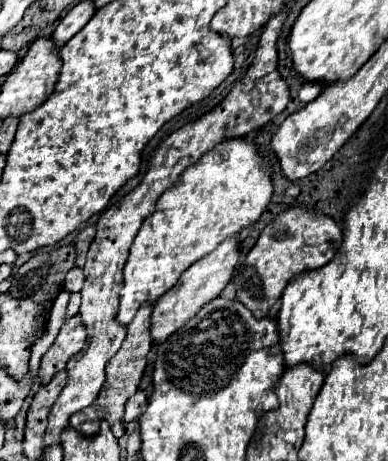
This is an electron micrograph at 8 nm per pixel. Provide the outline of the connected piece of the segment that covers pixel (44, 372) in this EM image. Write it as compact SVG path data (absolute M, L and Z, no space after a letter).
M79 314L65 320L55 342L51 344L47 354L41 358L41 368L39 368L39 382L41 384L49 384L53 374L59 370L65 370L69 358L75 352L79 352L79 348L83 348L85 336L87 336L87 330L83 330L83 328L85 326L83 326Z

